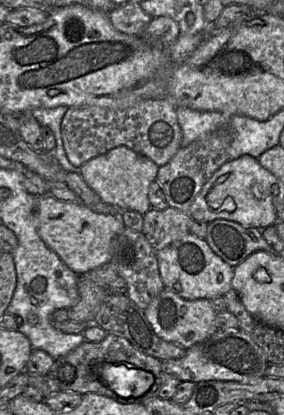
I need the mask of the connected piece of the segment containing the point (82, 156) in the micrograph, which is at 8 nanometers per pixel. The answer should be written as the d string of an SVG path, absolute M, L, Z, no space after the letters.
M169 98L143 99L122 110L98 106L69 107L61 122L63 146L68 160L79 168L88 160L126 146L149 158L159 167L166 165L181 148L182 130L175 104Z

